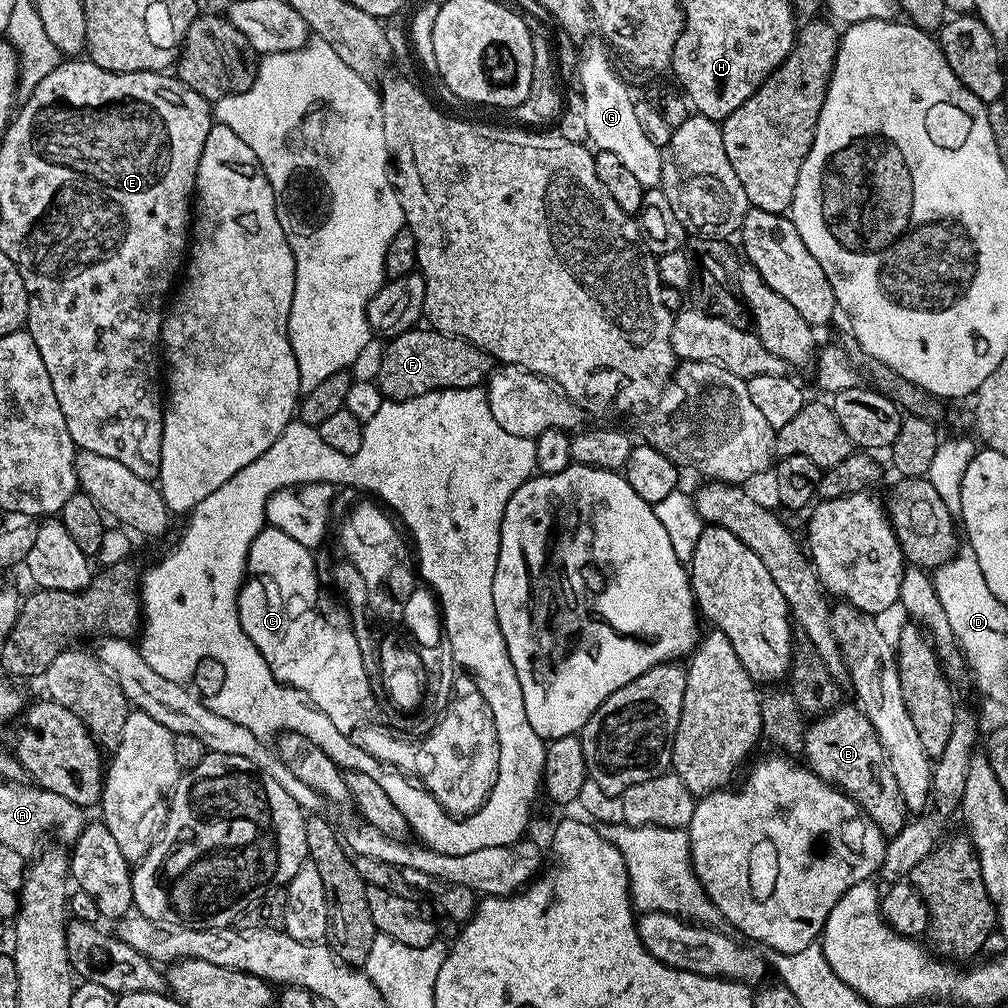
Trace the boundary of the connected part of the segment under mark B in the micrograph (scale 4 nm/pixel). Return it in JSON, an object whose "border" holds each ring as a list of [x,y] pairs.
{"border":[[[852,702],[841,703],[833,712],[813,719],[804,729],[803,759],[814,775],[845,792],[880,828],[885,837],[897,836],[910,819],[910,810],[898,790],[898,781],[878,742],[870,718]]]}

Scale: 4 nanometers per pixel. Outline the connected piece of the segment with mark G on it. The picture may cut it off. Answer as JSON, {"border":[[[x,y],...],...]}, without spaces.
{"border":[[[596,44],[590,45],[580,60],[580,88],[584,91],[584,128],[593,140],[591,143],[599,151],[615,154],[627,166],[630,174],[642,182],[645,190],[657,187],[662,170],[662,149],[646,138],[638,123],[634,96],[628,93],[623,78],[612,69],[607,54]]]}

